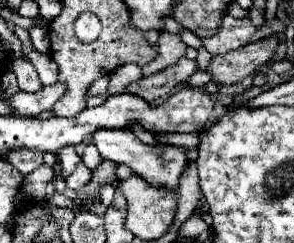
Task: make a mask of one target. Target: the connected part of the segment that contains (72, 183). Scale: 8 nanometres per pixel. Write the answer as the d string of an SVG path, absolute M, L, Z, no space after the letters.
M81 161L81 163L77 163L75 171L65 179L65 185L67 185L69 189L77 189L79 185L87 183L87 181L89 181L89 177L91 177L91 171L89 171L89 169L85 167L85 163Z

